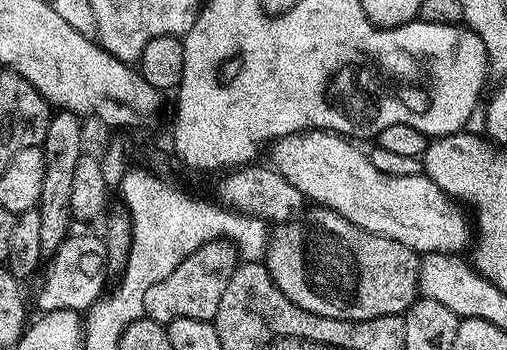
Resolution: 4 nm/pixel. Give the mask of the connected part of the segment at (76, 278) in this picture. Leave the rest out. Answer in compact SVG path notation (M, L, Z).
M68 235L65 242L49 257L51 264L39 288L40 313L53 310L73 310L83 314L104 295L103 284L108 283L106 272L106 247L98 235L75 236Z

